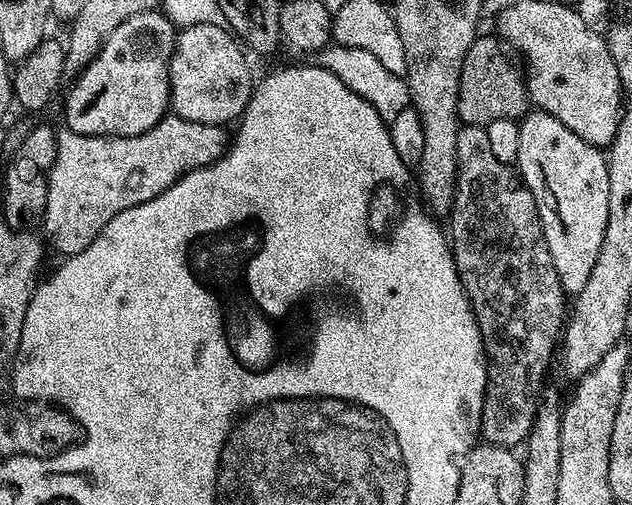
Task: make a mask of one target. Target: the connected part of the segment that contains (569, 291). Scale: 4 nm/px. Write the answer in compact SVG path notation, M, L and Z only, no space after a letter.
M531 110L529 114L518 123L518 128L520 129L520 153L518 154L516 170L522 182L525 183L527 189L532 193L532 197L538 206L538 216L542 222L542 232L544 233L546 244L548 245L548 253L552 253L552 265L556 265L556 277L560 277L560 285L567 296L576 296L580 293L580 289L584 289L584 284L588 282L592 268L596 266L596 257L600 257L600 245L604 241L604 229L608 225L607 156L603 154L599 148L592 146L588 141L576 137L576 133L572 133L572 129L568 129L568 125L560 125L560 121L556 121L556 117L552 117L547 111Z

